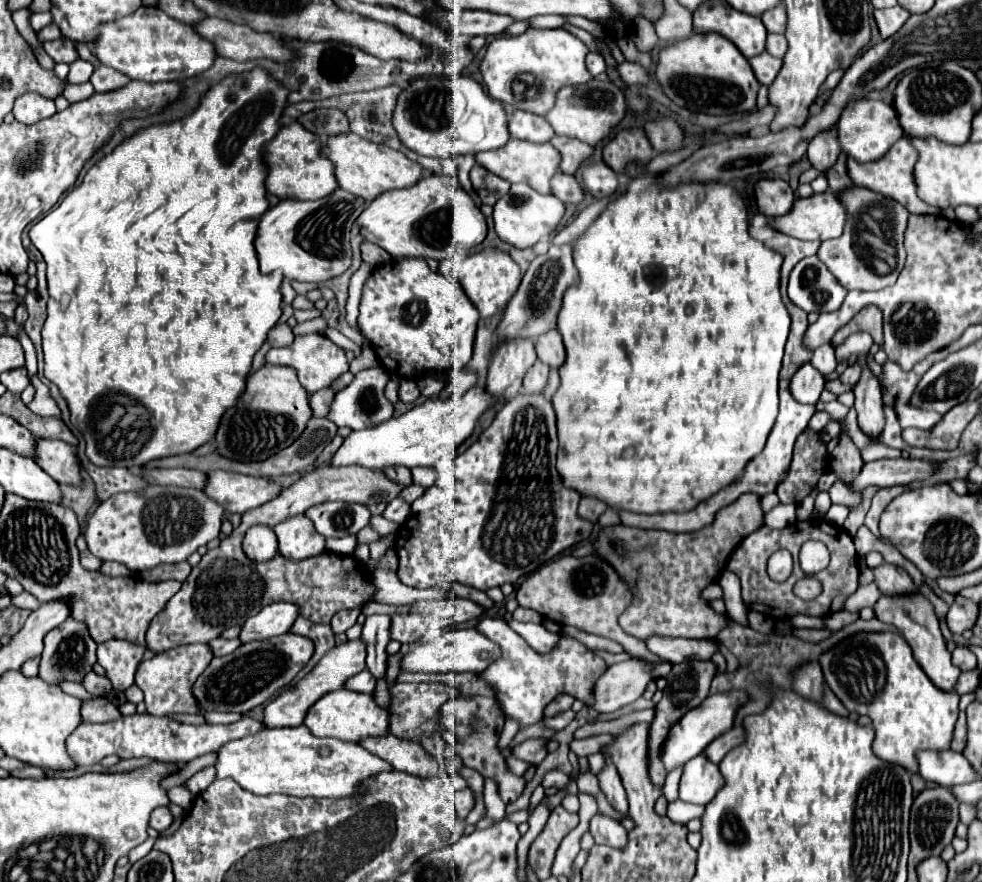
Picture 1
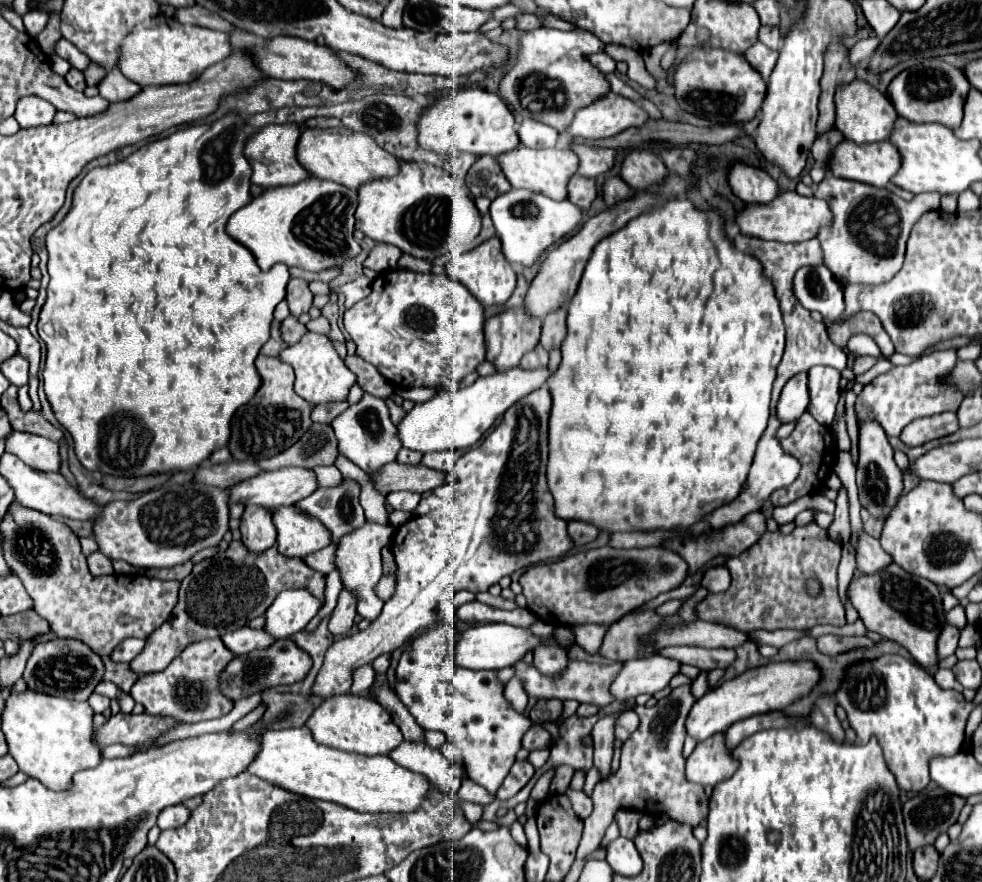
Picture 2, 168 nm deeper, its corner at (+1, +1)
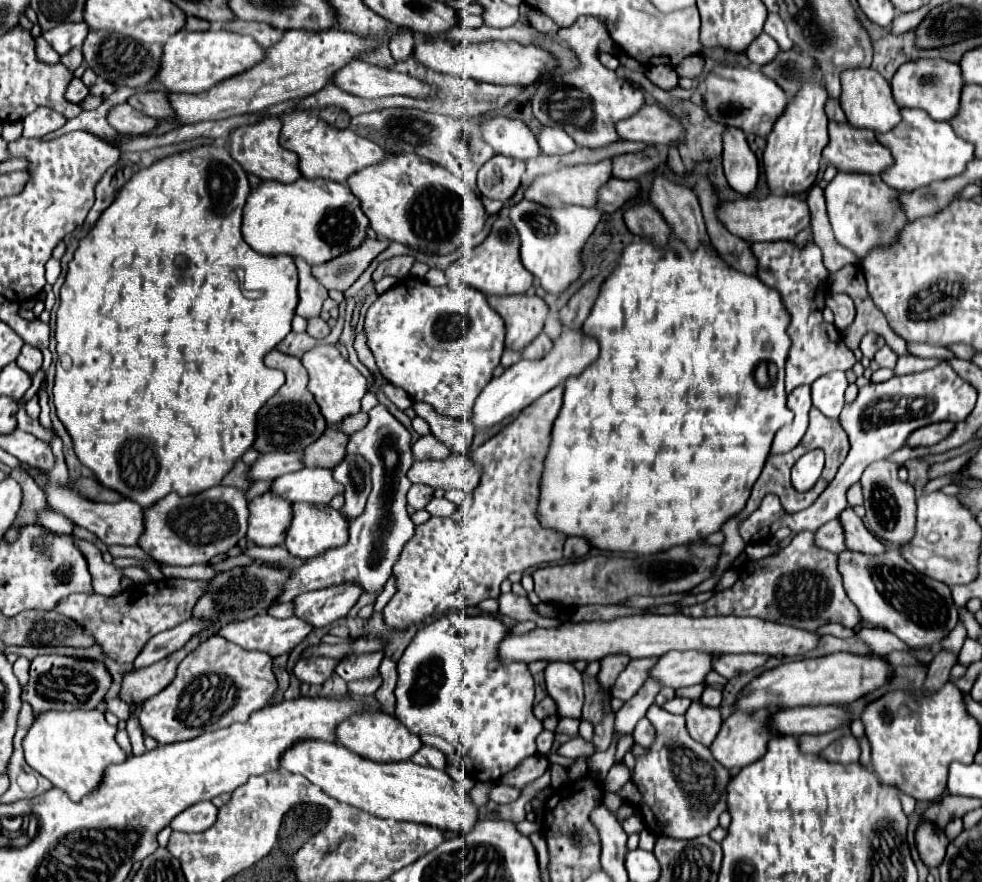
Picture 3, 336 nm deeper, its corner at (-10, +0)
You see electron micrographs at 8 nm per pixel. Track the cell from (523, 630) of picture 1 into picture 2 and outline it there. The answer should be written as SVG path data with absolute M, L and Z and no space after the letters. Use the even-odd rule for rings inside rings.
M536 646L534 650L534 668L544 676L560 674L568 666L566 650L556 646Z

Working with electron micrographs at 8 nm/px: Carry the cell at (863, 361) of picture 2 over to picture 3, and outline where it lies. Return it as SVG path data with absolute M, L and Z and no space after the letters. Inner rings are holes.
M885 345L883 349L879 349L879 351L875 353L873 361L875 361L879 367L889 367L889 369L893 369L893 367L895 367L895 361L897 361L897 355Z

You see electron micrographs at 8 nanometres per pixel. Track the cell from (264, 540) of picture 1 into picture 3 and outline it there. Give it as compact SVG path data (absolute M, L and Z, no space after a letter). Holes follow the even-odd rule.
M263 493L249 503L249 531L247 539L261 547L283 545L291 523L291 503L275 493Z

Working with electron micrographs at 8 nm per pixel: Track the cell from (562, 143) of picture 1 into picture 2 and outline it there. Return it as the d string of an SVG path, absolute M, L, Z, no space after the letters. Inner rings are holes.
M574 146L572 148L580 158L578 174L582 176L600 176L614 168L616 162L616 150L612 148L590 148L590 146Z

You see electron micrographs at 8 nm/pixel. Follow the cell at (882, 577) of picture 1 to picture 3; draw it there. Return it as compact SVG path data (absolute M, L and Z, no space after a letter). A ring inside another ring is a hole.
M847 507L845 513L839 515L839 521L843 523L845 541L847 541L849 551L857 551L857 553L865 553L865 555L881 555L881 553L889 551L889 547L863 525L861 517L857 517L851 507Z

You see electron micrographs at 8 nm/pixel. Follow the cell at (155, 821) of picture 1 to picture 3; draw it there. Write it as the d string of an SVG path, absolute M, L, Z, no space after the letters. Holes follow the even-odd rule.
M201 801L195 803L191 807L187 807L183 813L179 813L173 821L171 821L171 829L173 831L183 831L183 833L197 833L197 831L205 831L215 823L217 817L217 807L211 801Z

